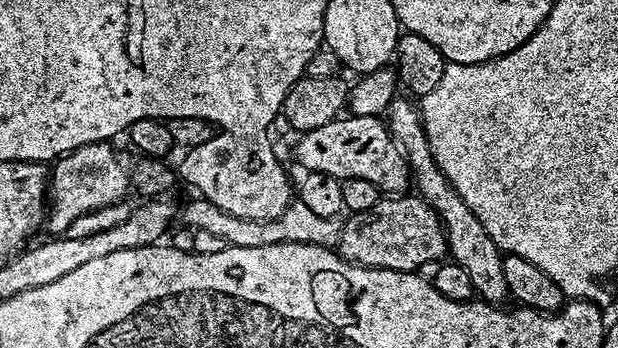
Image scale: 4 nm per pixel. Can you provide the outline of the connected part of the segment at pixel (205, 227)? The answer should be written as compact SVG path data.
M195 197L192 203L187 203L184 207L181 207L181 219L186 226L194 229L194 252L200 255L219 253L227 245L233 247L264 247L274 243L312 243L318 247L334 248L339 242L341 226L338 218L317 217L317 213L311 212L304 203L298 201L290 203L276 219L242 219L225 213L225 209L217 209L217 205L213 205L208 199Z

